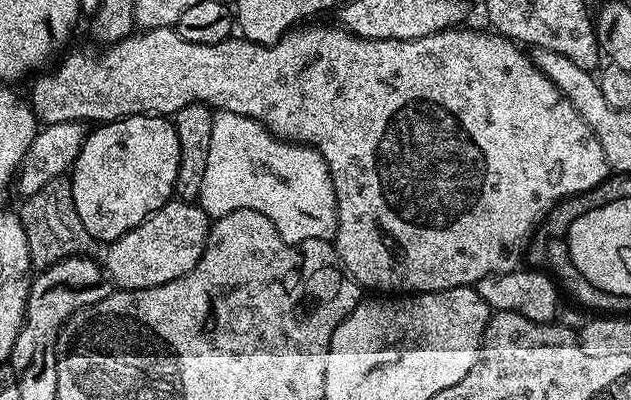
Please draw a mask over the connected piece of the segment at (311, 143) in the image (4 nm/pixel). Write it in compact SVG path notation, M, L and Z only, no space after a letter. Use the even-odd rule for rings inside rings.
M309 25L286 31L280 41L272 45L252 43L244 37L230 37L218 43L196 43L183 41L183 37L179 37L173 27L141 29L118 43L108 44L102 50L105 51L102 55L97 51L71 52L50 75L38 74L32 80L33 88L27 94L27 102L42 124L90 121L89 119L112 121L126 119L129 115L171 117L188 103L208 103L210 108L217 111L230 111L236 115L251 117L256 123L264 123L266 129L278 139L315 148L327 165L337 198L337 261L345 274L362 288L378 287L381 290L378 292L381 293L446 291L452 287L476 285L488 275L502 275L518 270L520 263L517 262L523 259L534 231L553 204L571 195L592 192L593 188L598 187L611 174L603 145L599 145L593 130L585 124L583 117L579 117L575 105L571 105L565 94L533 64L532 58L512 39L506 39L489 29L464 31L466 28L461 25L418 39L364 39L352 35L340 25L305 26Z

